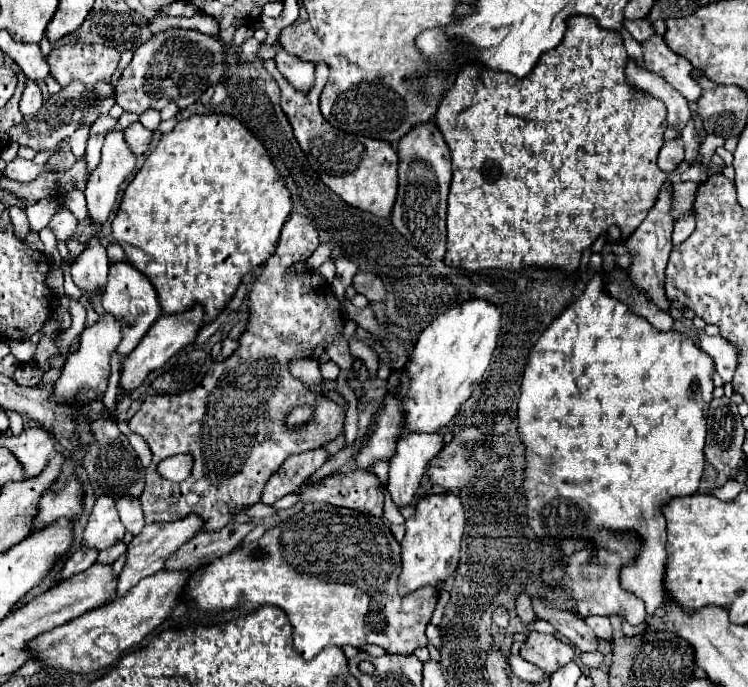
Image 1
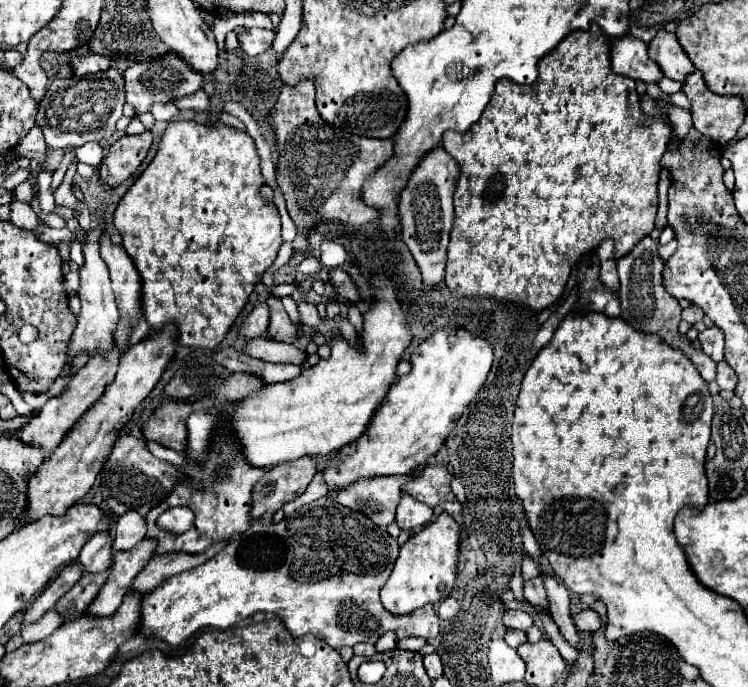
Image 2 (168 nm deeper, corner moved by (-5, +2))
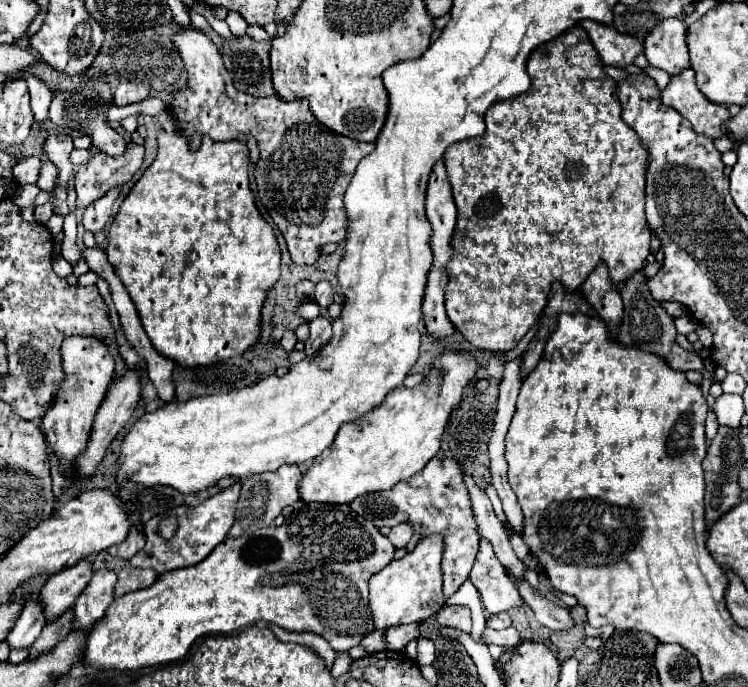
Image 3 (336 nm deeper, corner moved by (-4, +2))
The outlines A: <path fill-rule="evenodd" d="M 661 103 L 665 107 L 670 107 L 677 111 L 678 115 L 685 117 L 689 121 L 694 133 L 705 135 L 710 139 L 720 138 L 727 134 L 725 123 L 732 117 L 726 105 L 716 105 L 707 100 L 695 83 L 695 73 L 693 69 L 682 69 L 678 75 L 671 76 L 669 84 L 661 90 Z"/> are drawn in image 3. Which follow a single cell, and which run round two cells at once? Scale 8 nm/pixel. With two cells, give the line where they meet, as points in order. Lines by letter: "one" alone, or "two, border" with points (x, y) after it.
A: one

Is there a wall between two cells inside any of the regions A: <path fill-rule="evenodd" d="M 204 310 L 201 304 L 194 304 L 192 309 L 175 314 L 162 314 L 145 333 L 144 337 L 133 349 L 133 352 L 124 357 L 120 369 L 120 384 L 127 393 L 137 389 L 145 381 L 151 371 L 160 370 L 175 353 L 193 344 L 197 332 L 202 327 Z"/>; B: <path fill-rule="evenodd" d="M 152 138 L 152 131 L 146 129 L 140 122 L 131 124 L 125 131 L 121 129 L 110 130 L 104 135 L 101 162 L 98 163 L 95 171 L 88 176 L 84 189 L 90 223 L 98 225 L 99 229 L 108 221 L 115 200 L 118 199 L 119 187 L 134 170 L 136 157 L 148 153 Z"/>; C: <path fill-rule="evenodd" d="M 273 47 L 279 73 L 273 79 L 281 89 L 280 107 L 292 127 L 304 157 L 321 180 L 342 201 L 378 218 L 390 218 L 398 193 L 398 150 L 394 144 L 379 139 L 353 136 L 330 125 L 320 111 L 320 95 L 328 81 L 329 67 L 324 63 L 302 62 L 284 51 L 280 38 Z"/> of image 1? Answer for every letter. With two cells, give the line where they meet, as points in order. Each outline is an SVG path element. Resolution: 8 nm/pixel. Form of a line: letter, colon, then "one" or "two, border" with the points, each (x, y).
A: one
B: two, border (124, 131), (124, 140), (130, 152), (136, 156)
C: two, border (316, 64), (312, 86), (303, 92), (292, 86), (279, 72)

